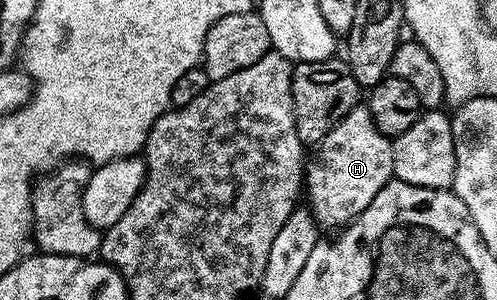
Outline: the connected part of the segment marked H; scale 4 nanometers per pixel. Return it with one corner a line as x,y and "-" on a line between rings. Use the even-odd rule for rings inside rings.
358,106
352,108
333,127
331,134
327,134
327,138
321,141
314,152
317,153
314,156
312,153
305,169
303,188
307,193
307,200
309,196
307,207
322,229
329,228
332,224
339,223
340,220
351,222
360,212
367,210
367,206
375,198
375,194
379,194
379,190
383,190
383,186
394,179
392,139
377,129
368,107

